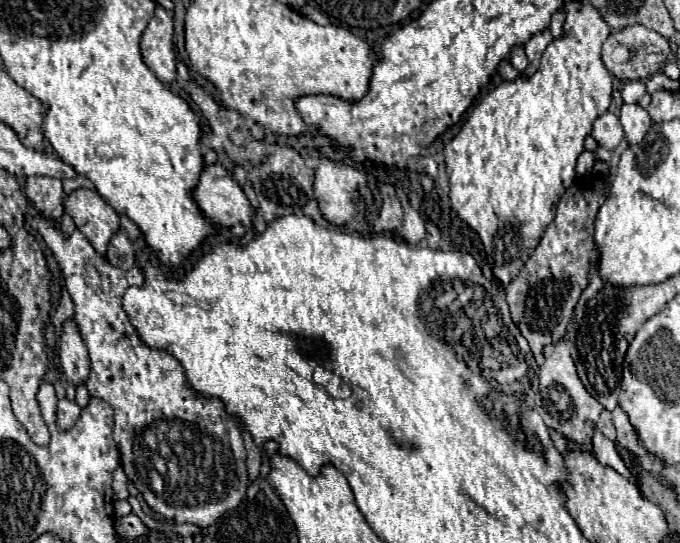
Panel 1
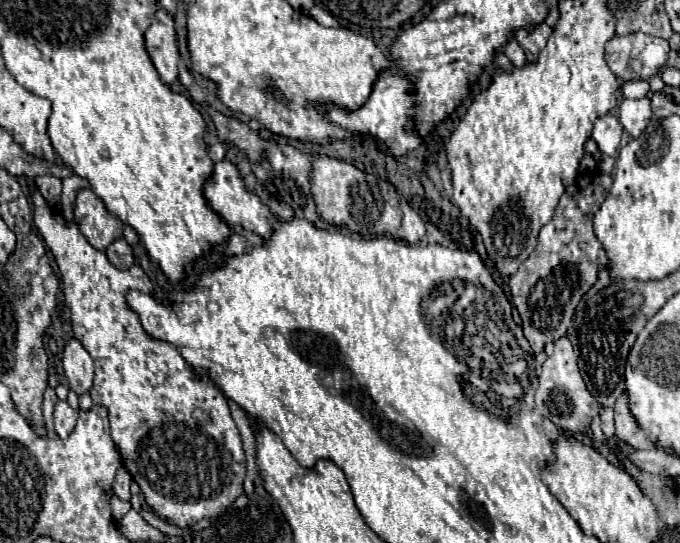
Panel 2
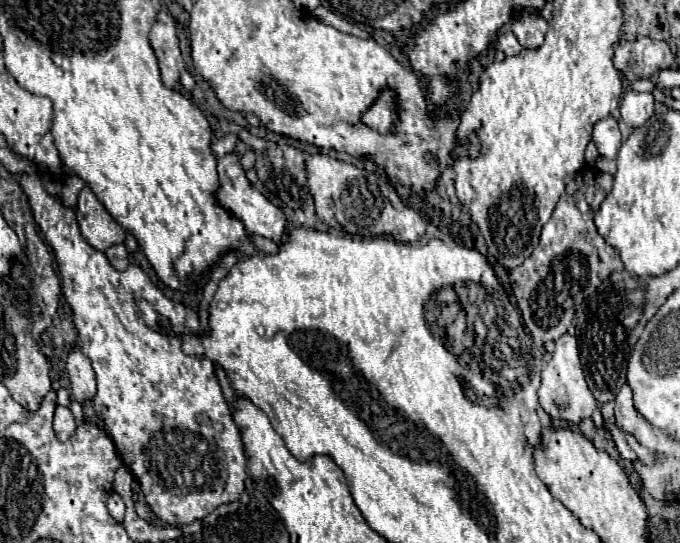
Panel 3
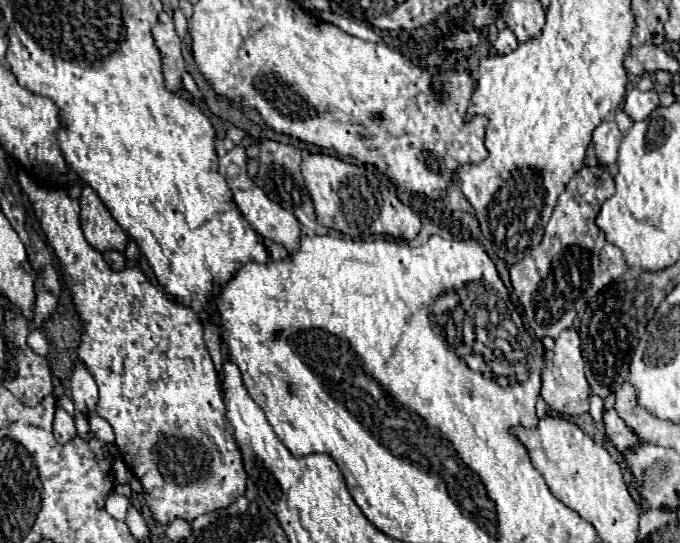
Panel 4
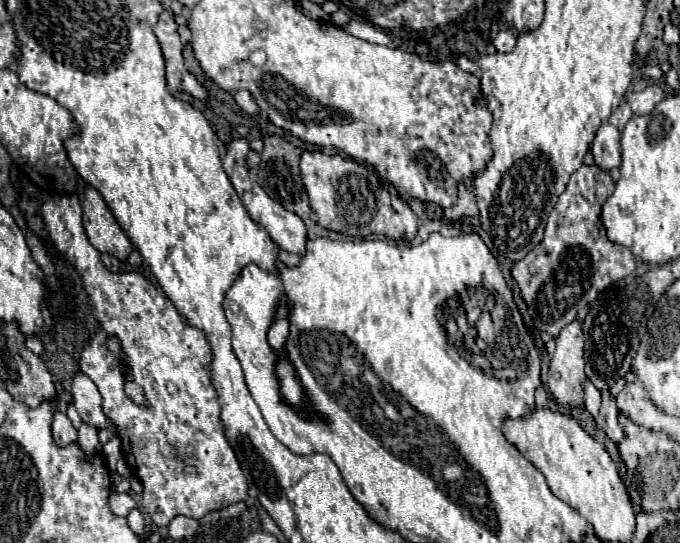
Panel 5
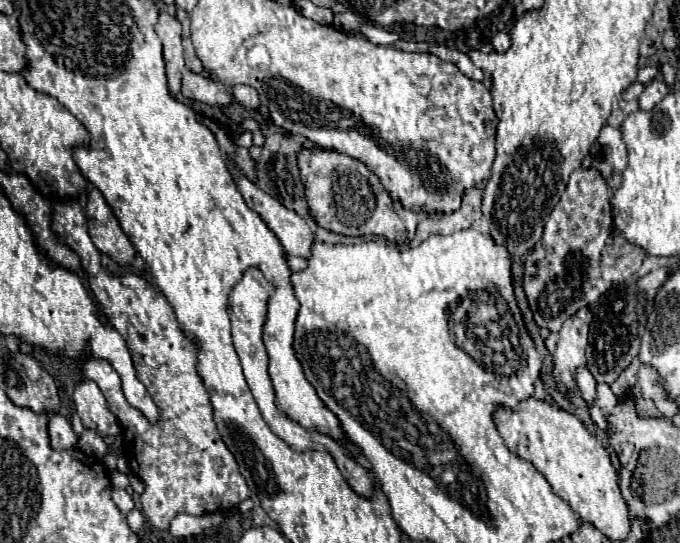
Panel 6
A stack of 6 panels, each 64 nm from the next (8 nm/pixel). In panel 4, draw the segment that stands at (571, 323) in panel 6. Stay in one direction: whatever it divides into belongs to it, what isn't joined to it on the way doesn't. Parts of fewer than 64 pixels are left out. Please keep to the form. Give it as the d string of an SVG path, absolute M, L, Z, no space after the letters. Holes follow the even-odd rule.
M566 328L556 338L554 358L542 370L542 390L540 390L540 394L544 396L546 404L552 406L562 416L578 416L578 414L588 412L590 386L588 386L586 376L584 376L584 360L582 360L580 336L578 336L578 330L576 328Z

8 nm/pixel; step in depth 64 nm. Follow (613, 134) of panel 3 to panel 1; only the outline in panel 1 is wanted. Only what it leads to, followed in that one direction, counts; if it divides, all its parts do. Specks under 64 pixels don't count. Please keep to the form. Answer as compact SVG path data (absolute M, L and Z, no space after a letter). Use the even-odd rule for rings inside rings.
M606 112L606 114L602 114L600 118L594 120L592 138L594 138L600 146L604 146L604 148L608 148L608 150L614 150L614 148L620 144L622 136L624 136L622 124L620 124L620 120L618 120L618 116L616 116L614 112Z

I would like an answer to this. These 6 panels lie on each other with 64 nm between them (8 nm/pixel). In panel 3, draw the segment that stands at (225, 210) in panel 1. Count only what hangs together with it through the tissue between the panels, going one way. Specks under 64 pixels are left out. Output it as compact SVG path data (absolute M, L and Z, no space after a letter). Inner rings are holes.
M230 152L218 160L218 176L220 176L220 190L216 192L216 198L224 208L228 208L236 218L240 218L248 232L260 234L264 238L270 238L274 242L282 242L286 238L286 226L288 220L280 208L276 208L270 200L266 200L264 194L260 194L246 178L244 168L240 164L240 156Z

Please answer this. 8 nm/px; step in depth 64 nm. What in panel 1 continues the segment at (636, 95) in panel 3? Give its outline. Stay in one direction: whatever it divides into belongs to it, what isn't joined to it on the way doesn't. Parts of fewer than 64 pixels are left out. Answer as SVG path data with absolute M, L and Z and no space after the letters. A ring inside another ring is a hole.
M624 104L620 108L620 124L624 128L624 134L630 144L638 144L644 134L648 132L652 120L648 116L648 110L640 104Z

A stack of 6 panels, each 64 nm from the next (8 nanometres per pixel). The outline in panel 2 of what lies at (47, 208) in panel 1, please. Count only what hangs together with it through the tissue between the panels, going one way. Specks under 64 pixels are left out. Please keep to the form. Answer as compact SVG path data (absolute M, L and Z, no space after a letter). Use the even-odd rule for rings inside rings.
M38 176L34 178L40 194L48 200L50 206L60 206L60 194L62 194L62 182L60 178L54 178L54 176Z

